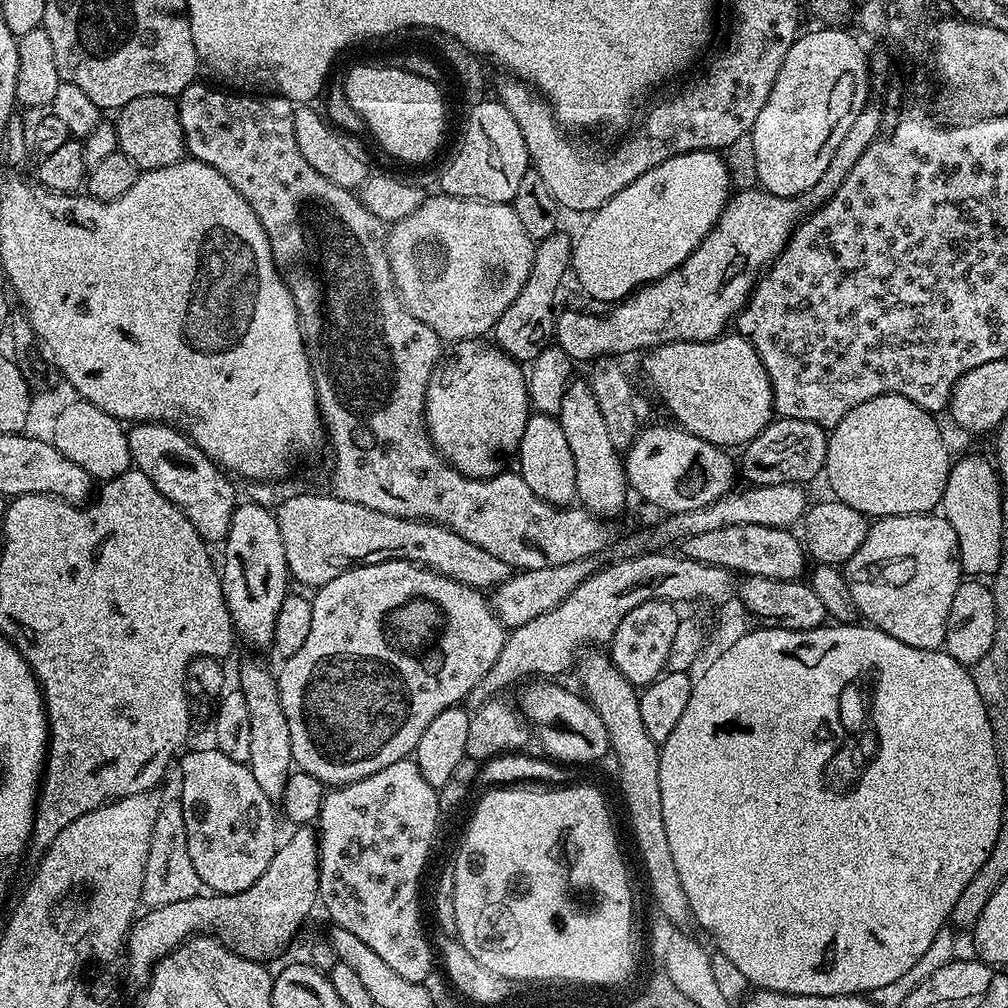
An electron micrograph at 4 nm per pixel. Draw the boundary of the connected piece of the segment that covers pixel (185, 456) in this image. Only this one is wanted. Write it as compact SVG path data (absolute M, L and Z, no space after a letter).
M136 422L127 429L127 433L133 465L142 474L146 474L146 478L150 478L150 482L154 482L154 486L158 486L158 490L166 494L166 498L170 498L170 502L174 502L174 506L178 506L182 514L186 514L186 518L190 518L194 530L198 530L200 536L207 538L209 543L214 544L214 541L216 544L221 543L230 530L232 515L238 503L238 497L236 497L238 488L228 481L231 479L225 475L220 465L215 464L193 440L189 440L173 425L159 422Z

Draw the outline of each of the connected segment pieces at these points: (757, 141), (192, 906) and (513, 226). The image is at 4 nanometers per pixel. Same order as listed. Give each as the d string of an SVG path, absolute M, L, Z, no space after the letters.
M820 26L817 29L817 32L805 31L797 35L782 62L782 70L778 70L778 78L774 78L770 98L766 98L766 106L762 106L750 133L759 187L775 196L795 198L816 185L818 178L826 174L834 150L838 150L842 138L846 138L854 118L863 110L870 96L868 56L860 49L859 42L850 33L843 32L845 29L840 26Z
M308 826L297 827L293 831L296 833L277 847L262 878L246 890L233 896L201 894L137 915L126 937L129 974L140 986L147 985L153 968L166 953L173 952L189 936L200 933L211 934L247 960L269 962L274 959L299 934L320 898L320 841L312 830Z
M429 195L406 218L402 218L387 229L386 247L388 249L390 270L396 283L396 291L405 308L407 308L410 314L414 314L414 318L418 318L418 322L426 322L426 326L430 326L430 330L437 332L441 341L448 342L448 340L452 340L451 342L459 342L462 340L475 340L491 333L495 329L497 322L505 319L506 313L504 311L508 307L511 309L515 305L516 299L520 297L520 291L526 286L528 275L532 269L534 242L526 234L522 222L518 222L518 214L514 214L511 204L491 204L485 200L463 200L457 196L435 195Z

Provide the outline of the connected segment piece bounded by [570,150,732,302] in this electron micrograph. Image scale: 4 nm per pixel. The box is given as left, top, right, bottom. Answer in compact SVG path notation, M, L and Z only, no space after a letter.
M719 151L711 152L687 152L686 154L678 154L674 158L670 158L666 162L662 162L658 166L654 166L650 170L646 170L646 174L642 174L634 182L630 182L630 186L626 186L622 190L618 190L618 194L614 194L614 198L610 198L610 202L606 202L597 212L591 213L587 217L588 220L584 224L584 229L580 232L580 237L575 237L572 245L572 262L570 265L571 275L576 275L576 280L580 283L580 288L586 295L590 296L593 301L619 302L626 296L632 295L637 288L642 288L652 281L662 278L666 274L670 274L670 270L674 270L678 265L684 264L686 258L690 258L690 254L700 245L702 238L706 238L706 234L710 234L710 230L718 222L718 218L722 214L722 210L728 205L730 199L730 191L732 180L728 177L728 168L724 165L724 160Z

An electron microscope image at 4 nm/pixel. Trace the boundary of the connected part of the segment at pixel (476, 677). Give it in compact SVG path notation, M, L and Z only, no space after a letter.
M387 560L381 564L367 564L361 568L352 568L348 572L338 574L338 578L334 578L334 582L326 582L322 587L315 589L311 602L310 634L306 638L306 643L298 649L298 654L294 654L290 659L283 661L279 665L281 668L280 672L278 668L278 683L280 685L280 697L282 698L282 710L286 710L286 722L290 722L290 746L292 747L292 758L295 767L306 774L314 774L314 778L318 778L326 786L339 786L350 782L358 782L394 762L411 757L418 746L418 738L422 738L422 734L426 731L426 726L430 726L430 722L434 722L434 718L438 714L442 714L442 710L455 708L462 701L465 701L470 694L470 690L474 690L475 684L492 669L494 662L498 662L498 654L502 654L506 629L500 623L500 619L492 613L491 603L486 599L485 593L479 588L471 588L462 582L454 582L450 578L443 576L441 572L435 572L434 569L426 568L422 564L412 564L408 560Z

